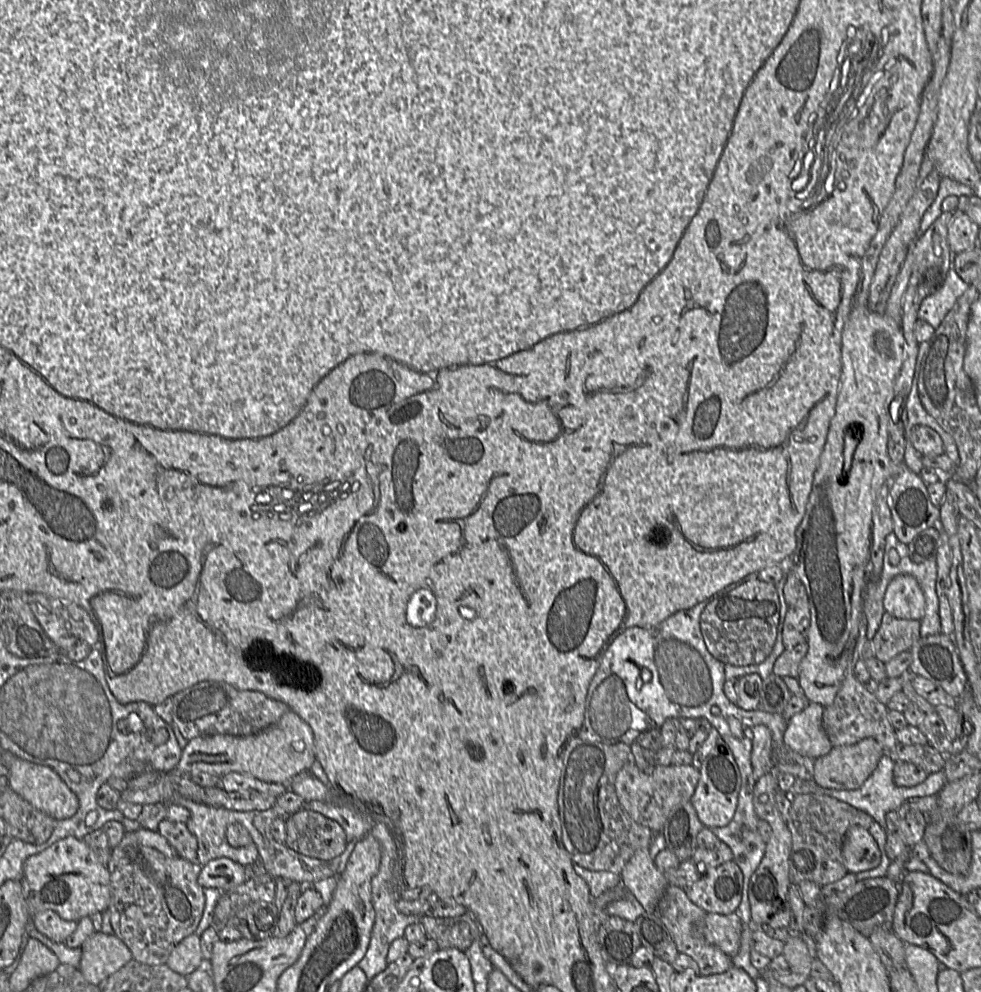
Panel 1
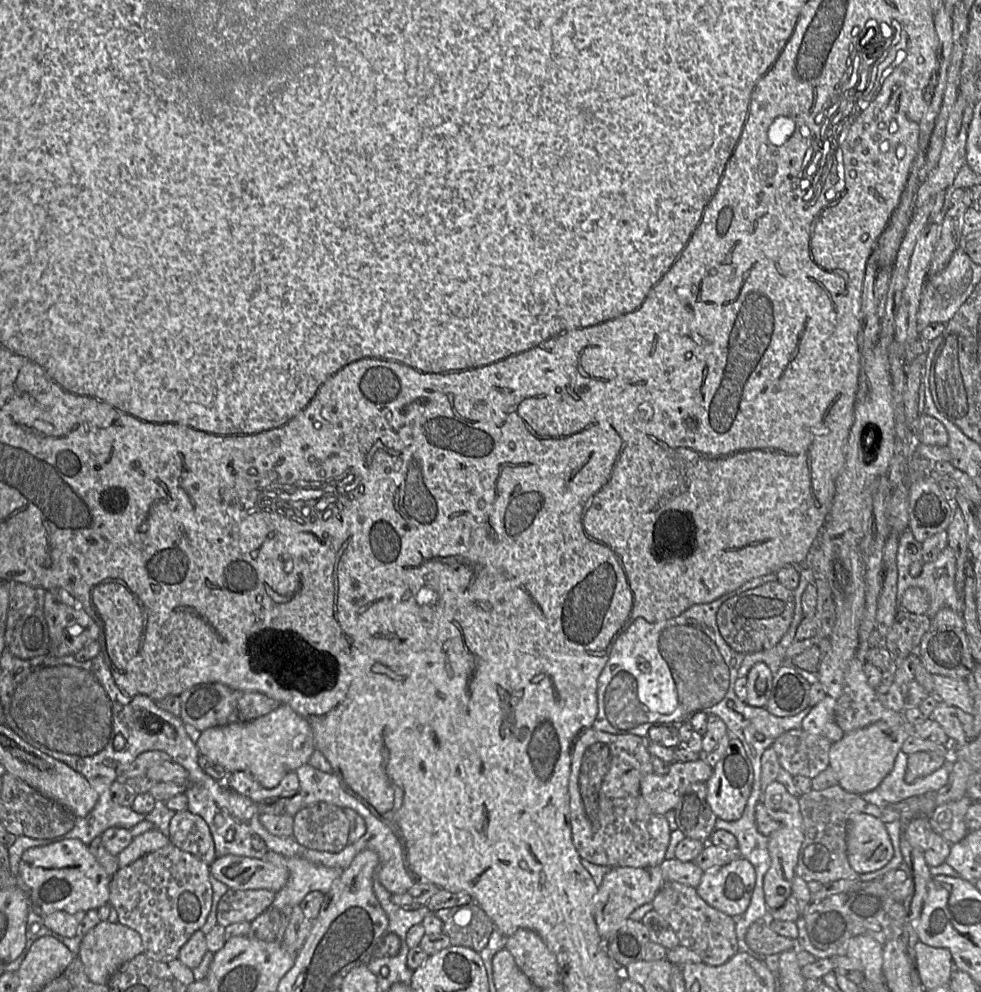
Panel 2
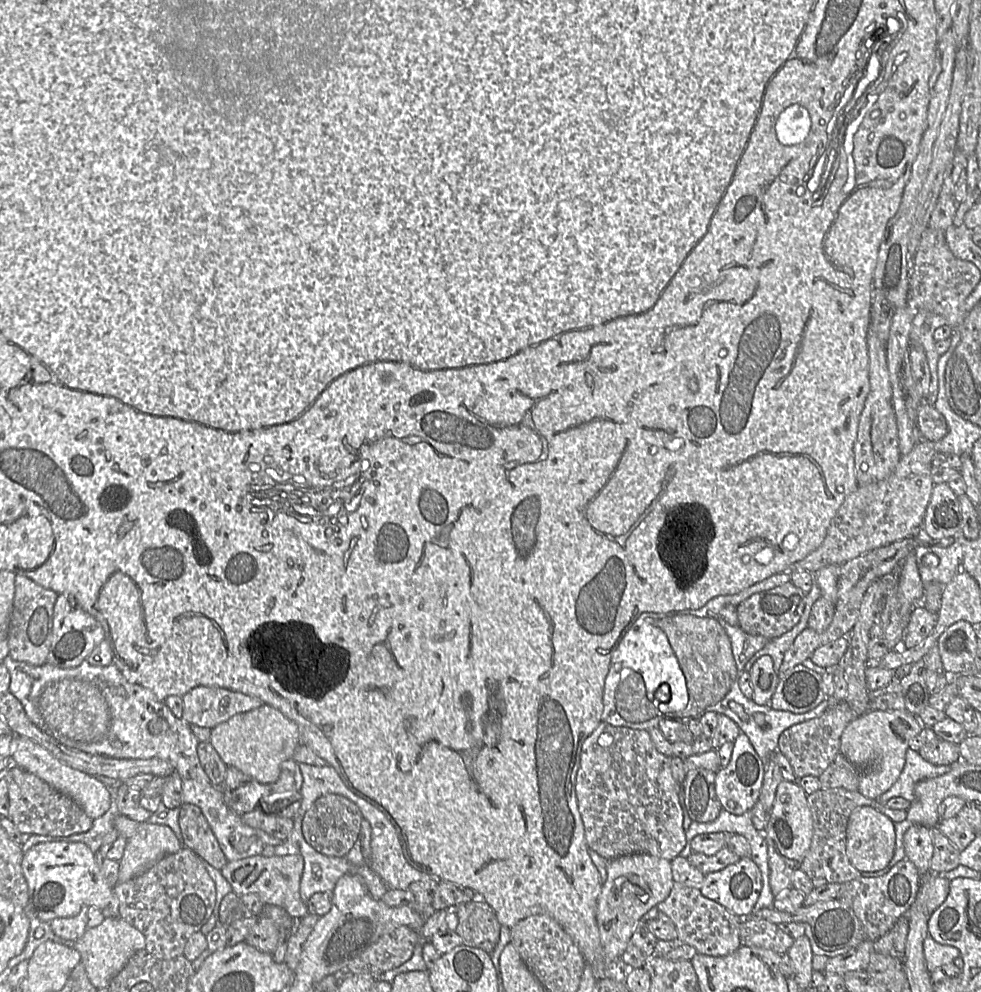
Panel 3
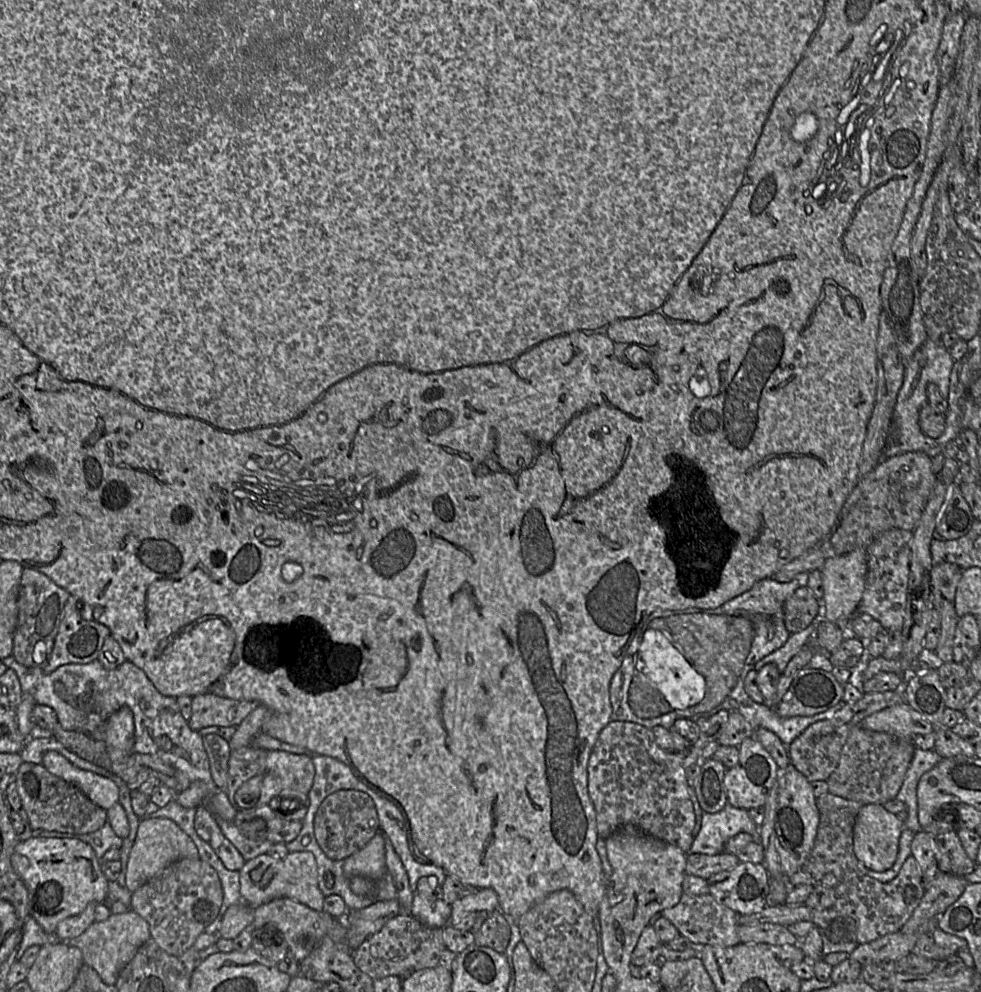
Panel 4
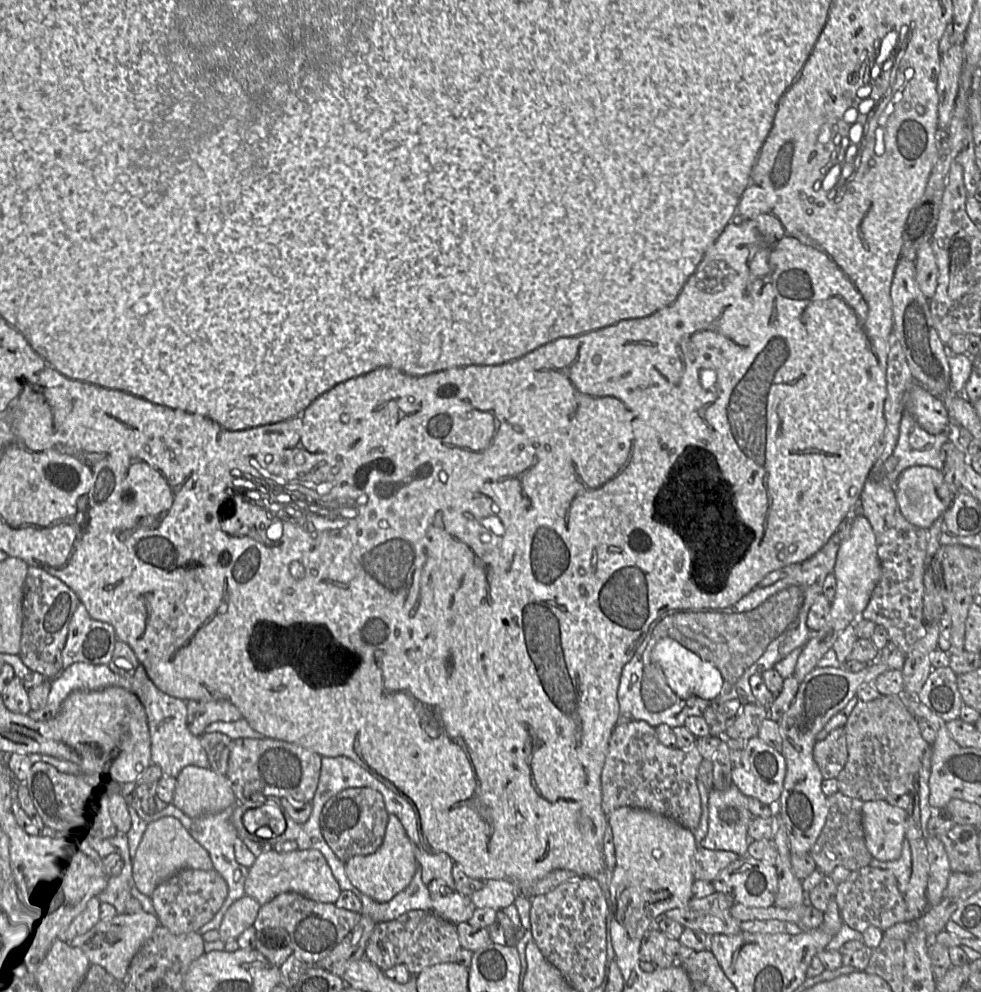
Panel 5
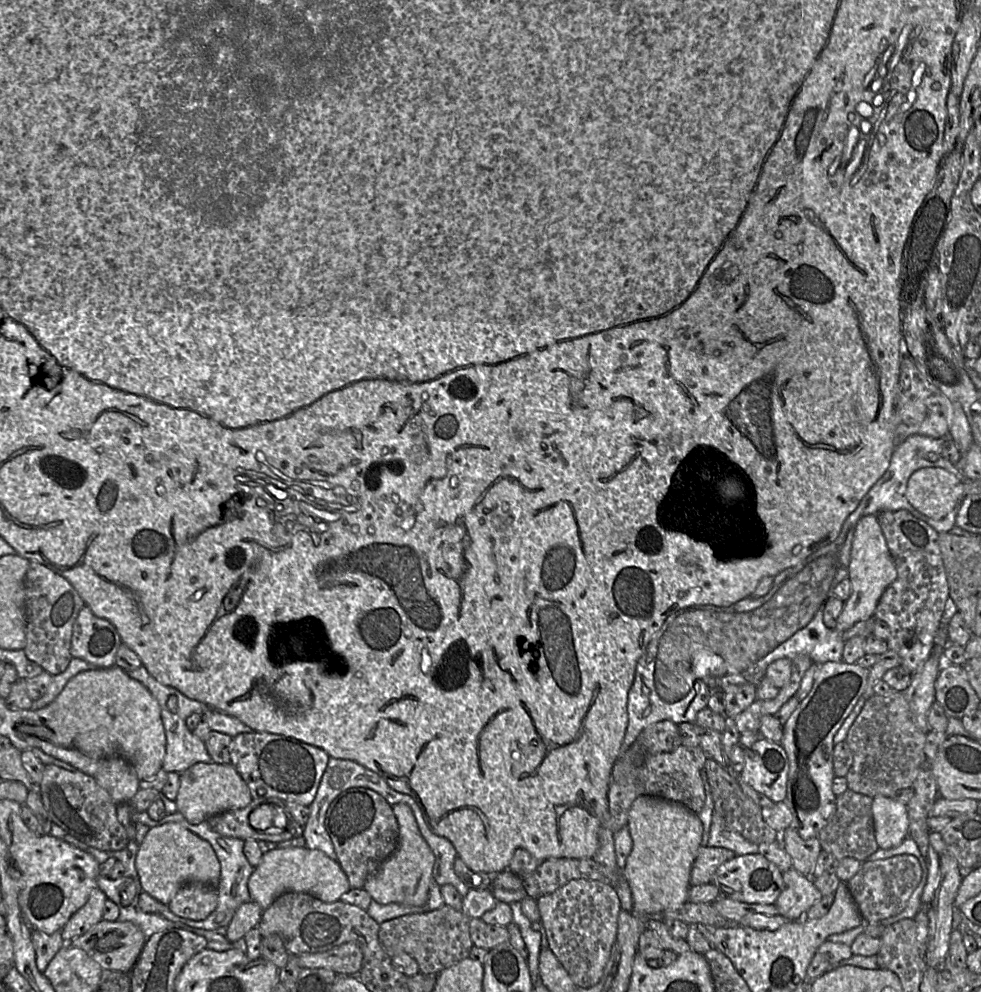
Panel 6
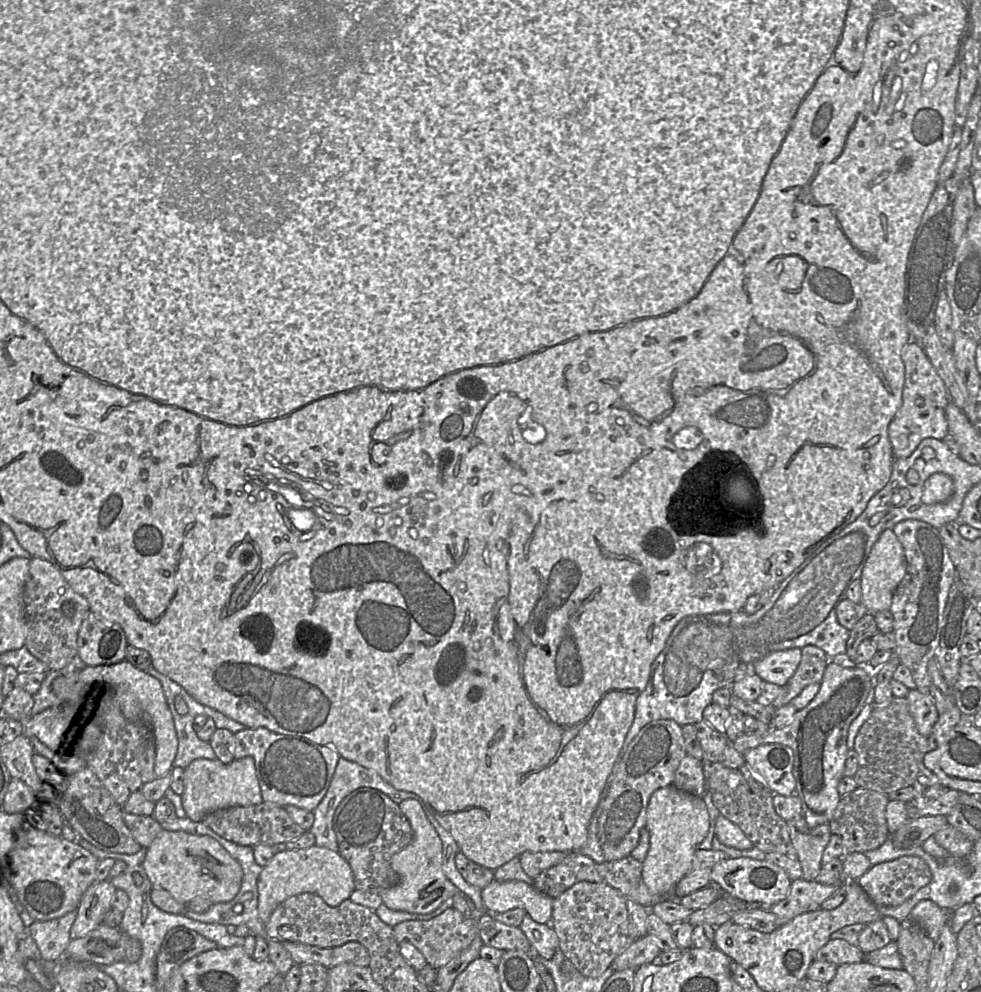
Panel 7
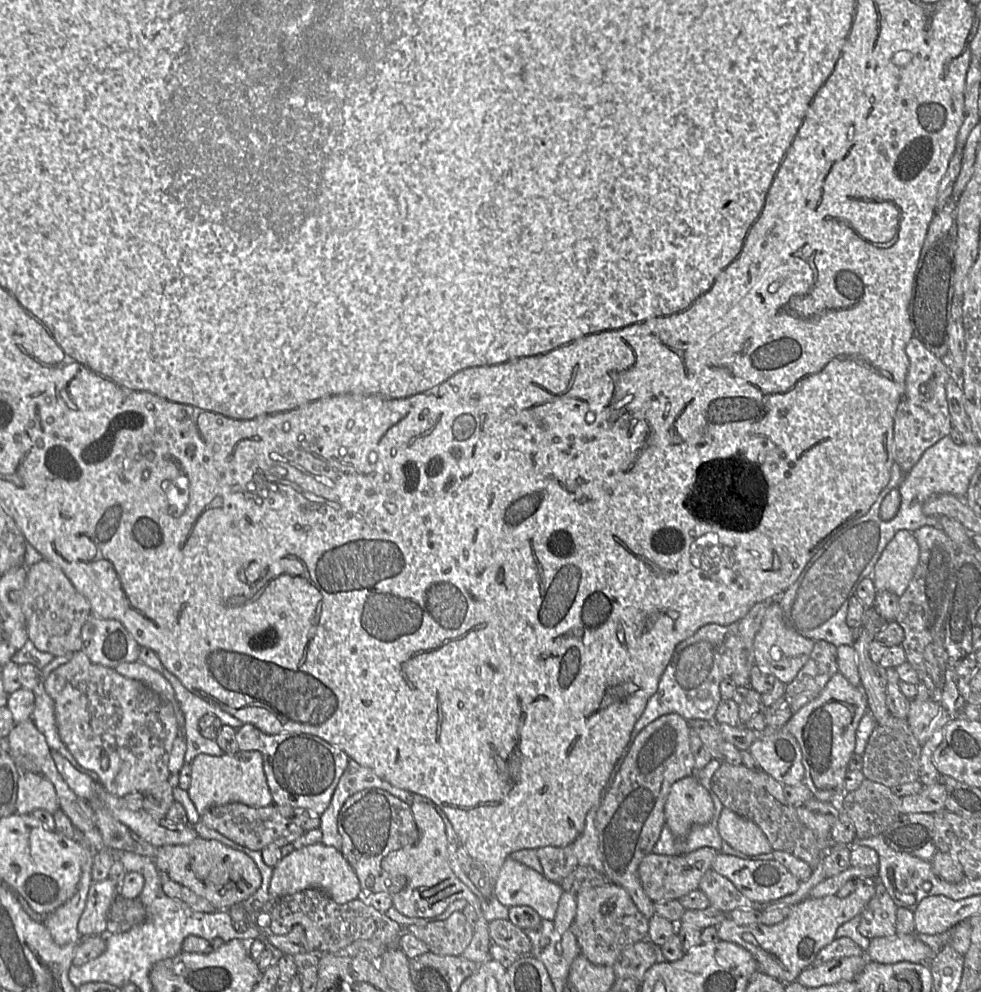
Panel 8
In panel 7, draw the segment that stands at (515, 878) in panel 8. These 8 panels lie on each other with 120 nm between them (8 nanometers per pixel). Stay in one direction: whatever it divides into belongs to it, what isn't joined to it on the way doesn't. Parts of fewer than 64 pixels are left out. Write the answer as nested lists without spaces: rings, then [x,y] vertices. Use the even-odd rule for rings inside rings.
[[[495,879],[481,889],[486,913],[497,915],[513,908],[522,908],[539,924],[551,924],[553,898],[523,881],[500,882]]]

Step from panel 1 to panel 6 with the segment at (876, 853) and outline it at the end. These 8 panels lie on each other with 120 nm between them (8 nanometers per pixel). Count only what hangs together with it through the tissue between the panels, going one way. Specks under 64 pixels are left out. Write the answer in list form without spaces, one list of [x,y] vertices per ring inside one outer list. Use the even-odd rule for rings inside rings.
[[[874,797],[872,803],[875,837],[880,849],[898,846],[908,837],[907,805],[890,797]]]

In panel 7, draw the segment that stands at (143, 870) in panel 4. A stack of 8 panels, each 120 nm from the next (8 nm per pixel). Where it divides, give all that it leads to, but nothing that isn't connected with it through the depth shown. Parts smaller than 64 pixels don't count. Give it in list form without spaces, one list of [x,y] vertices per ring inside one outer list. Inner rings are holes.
[[[162,830],[146,848],[142,867],[153,887],[168,891],[176,901],[182,904],[187,904],[196,897],[209,899],[213,904],[230,902],[238,894],[243,878],[241,865],[219,842],[210,836],[184,831]]]

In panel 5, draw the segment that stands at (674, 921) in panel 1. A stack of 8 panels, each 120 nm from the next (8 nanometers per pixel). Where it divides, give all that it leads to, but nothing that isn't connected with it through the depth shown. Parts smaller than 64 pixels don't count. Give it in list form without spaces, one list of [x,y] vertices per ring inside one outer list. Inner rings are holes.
[[[715,891],[703,898],[691,898],[683,907],[668,910],[664,915],[684,928],[701,930],[708,936],[735,935],[741,929],[740,922],[730,913],[733,904],[725,894]]]

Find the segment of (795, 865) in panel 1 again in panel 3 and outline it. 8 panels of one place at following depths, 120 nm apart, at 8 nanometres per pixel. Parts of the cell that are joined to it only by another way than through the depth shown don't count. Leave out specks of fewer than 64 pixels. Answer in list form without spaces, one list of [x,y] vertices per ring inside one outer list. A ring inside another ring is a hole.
[[[844,788],[820,789],[808,795],[807,801],[813,819],[813,837],[800,869],[811,879],[824,878],[828,883],[842,884],[866,874],[851,864],[846,853],[848,821],[855,809],[871,806],[889,817],[894,823],[902,822],[907,818],[907,810],[889,809],[876,799],[867,798],[858,791],[849,791]]]

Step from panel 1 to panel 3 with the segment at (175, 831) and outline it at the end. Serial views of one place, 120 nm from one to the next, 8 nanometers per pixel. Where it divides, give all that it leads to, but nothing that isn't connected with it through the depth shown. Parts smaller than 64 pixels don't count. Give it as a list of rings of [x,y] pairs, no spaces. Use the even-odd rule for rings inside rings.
[[[190,803],[180,806],[179,826],[182,844],[217,869],[222,869],[228,859],[213,833],[202,810]]]

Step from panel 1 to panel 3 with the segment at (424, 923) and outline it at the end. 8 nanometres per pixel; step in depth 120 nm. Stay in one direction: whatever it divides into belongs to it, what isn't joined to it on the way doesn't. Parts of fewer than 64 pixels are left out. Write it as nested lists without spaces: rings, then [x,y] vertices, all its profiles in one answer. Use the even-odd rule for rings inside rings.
[[[481,897],[454,907],[458,917],[455,932],[466,946],[481,949],[489,954],[495,949],[502,925],[495,911]]]

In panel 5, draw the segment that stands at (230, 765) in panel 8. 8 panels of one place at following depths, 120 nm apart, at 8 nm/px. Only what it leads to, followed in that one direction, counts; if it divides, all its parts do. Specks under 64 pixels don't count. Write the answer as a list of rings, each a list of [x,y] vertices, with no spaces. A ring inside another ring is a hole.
[[[190,765],[176,779],[172,804],[187,816],[198,818],[222,812],[237,801],[226,775]]]

